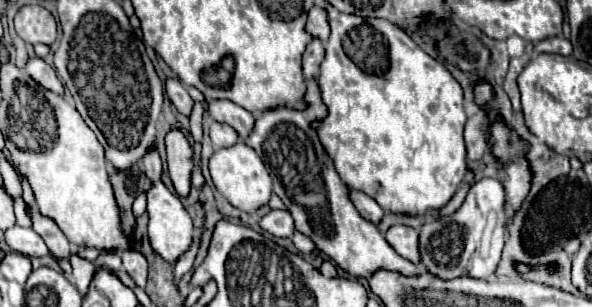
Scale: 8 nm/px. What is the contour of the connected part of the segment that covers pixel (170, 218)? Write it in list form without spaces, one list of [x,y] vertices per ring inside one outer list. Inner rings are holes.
[[[151,150],[145,154],[143,158],[143,172],[149,180],[147,186],[147,214],[149,214],[149,240],[153,250],[163,256],[169,264],[175,264],[175,260],[189,248],[191,240],[193,240],[193,222],[187,214],[187,210],[183,208],[179,196],[171,194],[167,190],[167,186],[161,180],[161,158],[157,154],[157,150]]]

